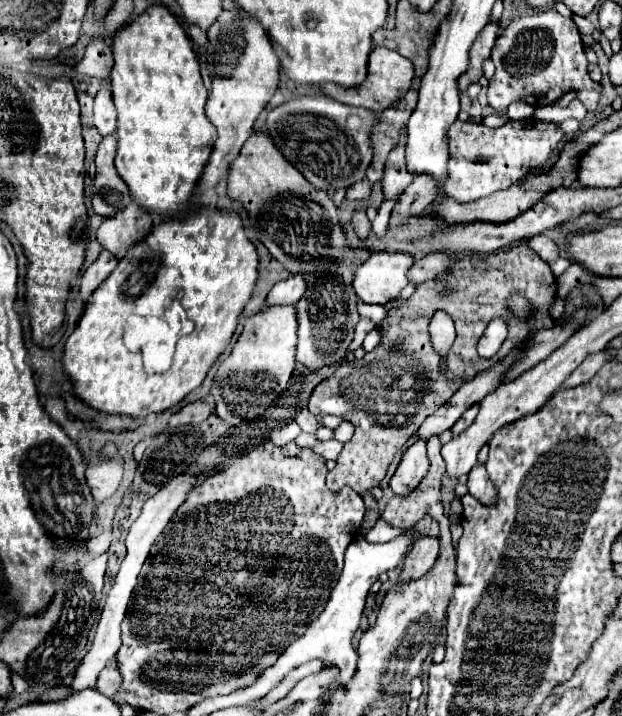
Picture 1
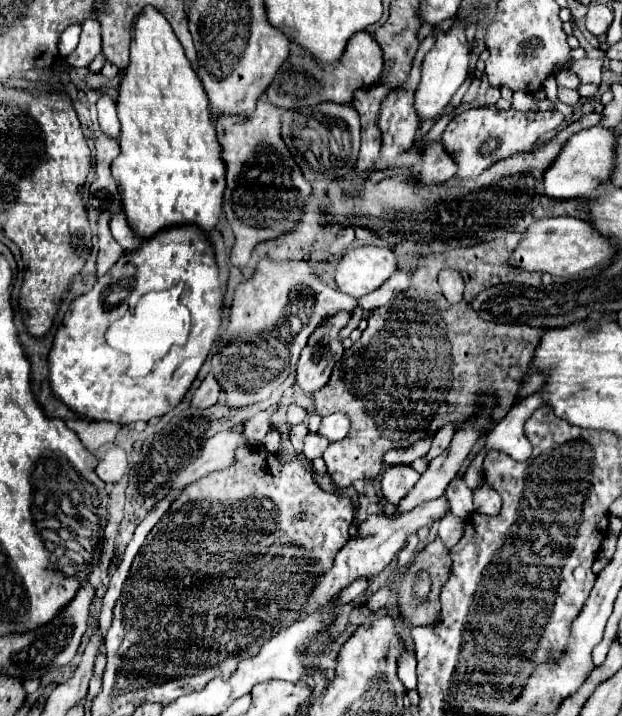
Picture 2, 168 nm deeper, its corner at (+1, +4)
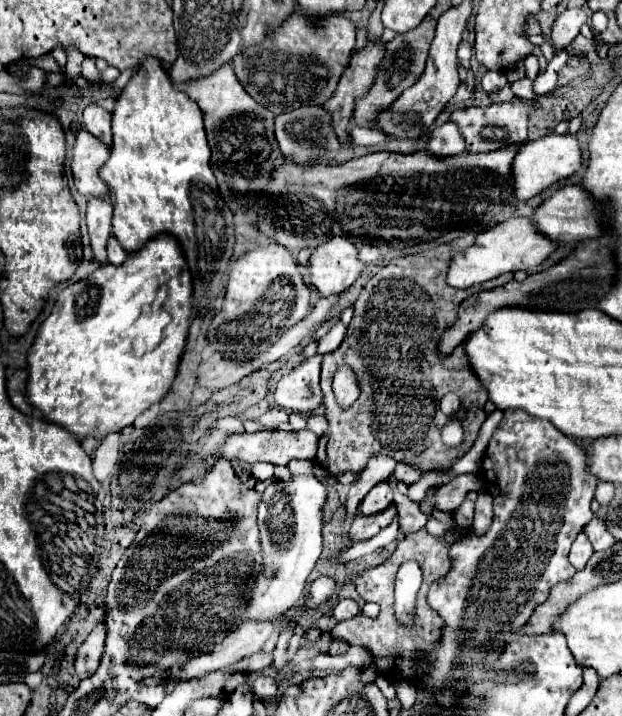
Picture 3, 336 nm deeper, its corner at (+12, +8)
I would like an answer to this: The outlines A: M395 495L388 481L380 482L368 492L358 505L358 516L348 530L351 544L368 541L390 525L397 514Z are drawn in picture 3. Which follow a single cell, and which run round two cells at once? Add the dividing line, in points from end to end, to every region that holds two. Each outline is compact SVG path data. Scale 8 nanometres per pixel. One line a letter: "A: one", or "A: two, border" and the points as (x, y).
A: two, border (393, 501), (386, 509), (377, 513), (371, 515), (361, 515), (358, 513)

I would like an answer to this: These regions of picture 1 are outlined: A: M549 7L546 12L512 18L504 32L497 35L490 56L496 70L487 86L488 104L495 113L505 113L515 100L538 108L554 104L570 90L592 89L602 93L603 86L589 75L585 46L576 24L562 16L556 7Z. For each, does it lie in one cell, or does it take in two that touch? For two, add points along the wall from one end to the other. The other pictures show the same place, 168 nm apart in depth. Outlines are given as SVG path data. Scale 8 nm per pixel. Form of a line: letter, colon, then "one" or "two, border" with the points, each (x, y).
A: one

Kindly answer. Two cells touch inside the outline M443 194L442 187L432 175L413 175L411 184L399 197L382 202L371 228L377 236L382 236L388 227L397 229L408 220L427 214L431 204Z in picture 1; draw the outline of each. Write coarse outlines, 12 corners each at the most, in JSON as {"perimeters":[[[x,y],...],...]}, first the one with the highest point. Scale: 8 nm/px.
{"perimeters":[[[428,173],[413,175],[399,195],[389,227],[427,214],[443,194]],[[399,197],[384,200],[371,223],[377,236],[388,229],[390,216]]]}

